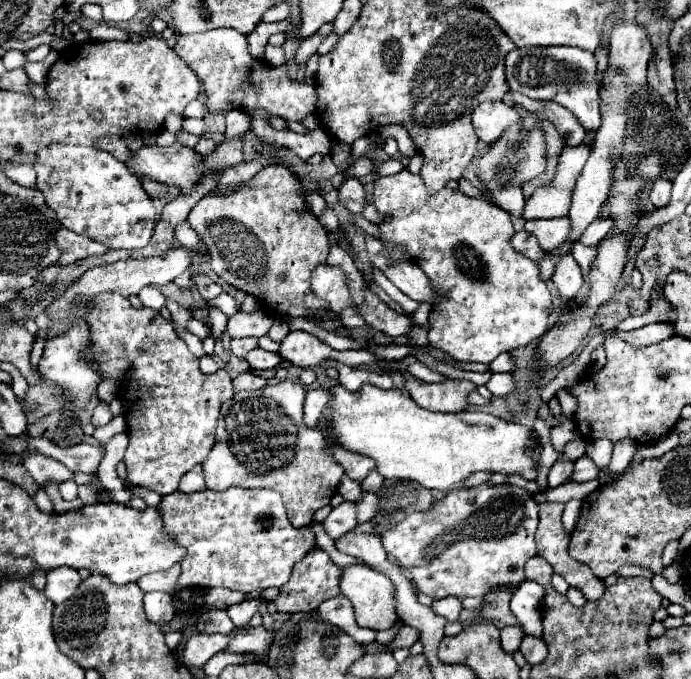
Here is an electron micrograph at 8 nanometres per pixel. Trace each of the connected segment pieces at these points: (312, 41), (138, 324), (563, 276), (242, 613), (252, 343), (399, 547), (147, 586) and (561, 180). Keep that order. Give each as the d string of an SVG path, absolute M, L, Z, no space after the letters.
M330 22L330 24L324 24L316 34L312 34L312 36L308 36L304 42L302 42L302 46L298 48L298 52L296 52L296 62L300 64L300 62L306 62L314 52L316 52L316 48L322 44L322 40L328 36L328 34L332 34L334 32L334 24Z
M100 294L86 322L92 328L92 346L88 348L88 356L100 362L102 378L120 376L122 382L128 382L128 388L124 392L130 438L124 454L128 482L154 490L162 496L172 494L178 488L180 478L190 468L200 464L212 450L214 428L210 426L216 426L220 406L234 396L228 372L220 370L210 376L202 374L198 368L198 358L188 350L186 342L178 338L168 320L164 320L156 310L132 308L132 304L120 294Z
M564 256L564 258L560 258L560 262L556 262L552 282L556 284L556 288L560 290L560 296L564 300L570 300L578 294L580 286L584 284L584 278L582 278L580 266L576 266L576 260L572 256Z
M252 598L252 600L244 600L240 604L234 604L234 606L228 606L228 616L230 620L234 622L234 626L246 626L250 622L250 618L258 612L258 608L266 604L264 598Z
M240 338L240 340L232 340L230 342L230 352L238 358L244 358L252 348L256 348L258 342L256 338Z
M480 484L474 488L454 488L442 500L434 502L428 512L410 514L398 526L382 534L386 552L396 552L396 560L404 568L414 568L414 582L420 592L432 596L434 600L456 596L482 596L494 584L518 586L524 582L524 564L528 558L536 556L534 532L538 526L538 502L524 488L512 484Z
M174 564L172 568L164 570L164 572L154 572L154 574L142 576L138 580L138 586L142 588L142 592L160 590L160 592L166 592L166 594L174 594L178 578L180 578L180 564Z
M566 146L560 152L560 160L556 166L556 174L552 182L538 188L530 198L526 198L524 220L536 218L560 218L568 214L568 206L572 200L572 186L576 186L576 178L588 160L588 146Z

